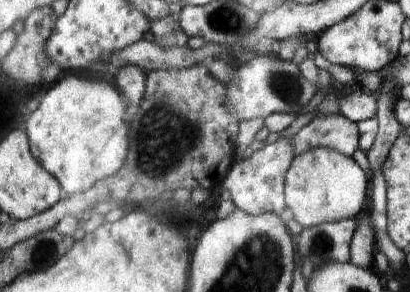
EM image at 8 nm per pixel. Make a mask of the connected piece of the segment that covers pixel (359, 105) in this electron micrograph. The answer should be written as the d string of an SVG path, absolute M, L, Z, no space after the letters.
M365 90L341 94L336 103L339 104L339 113L356 124L370 120L378 113L377 101Z

